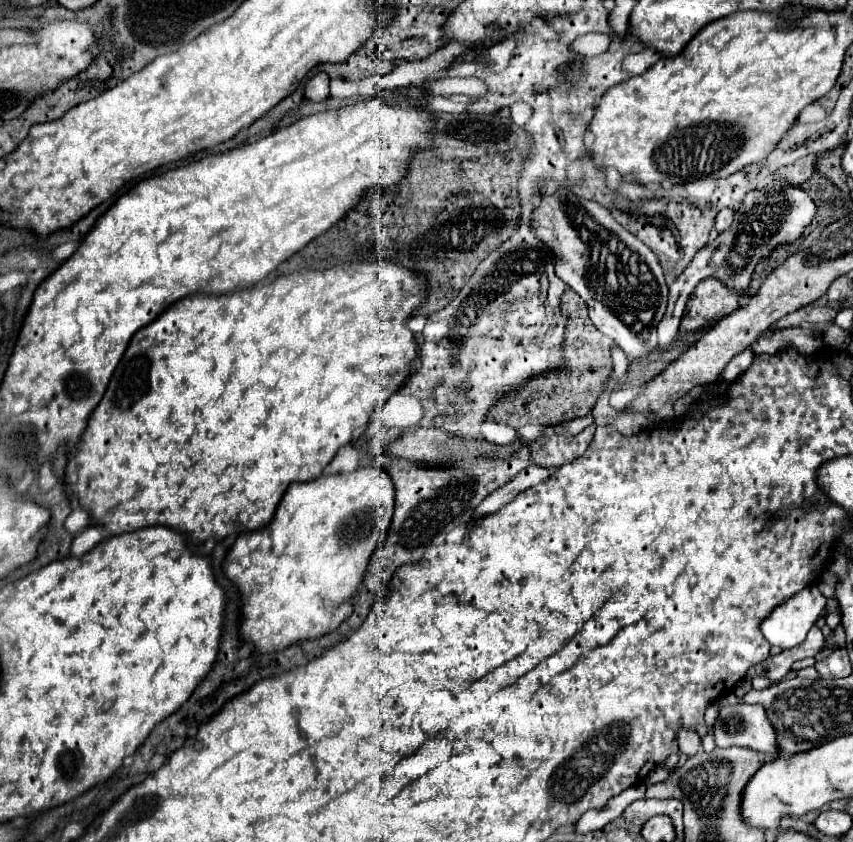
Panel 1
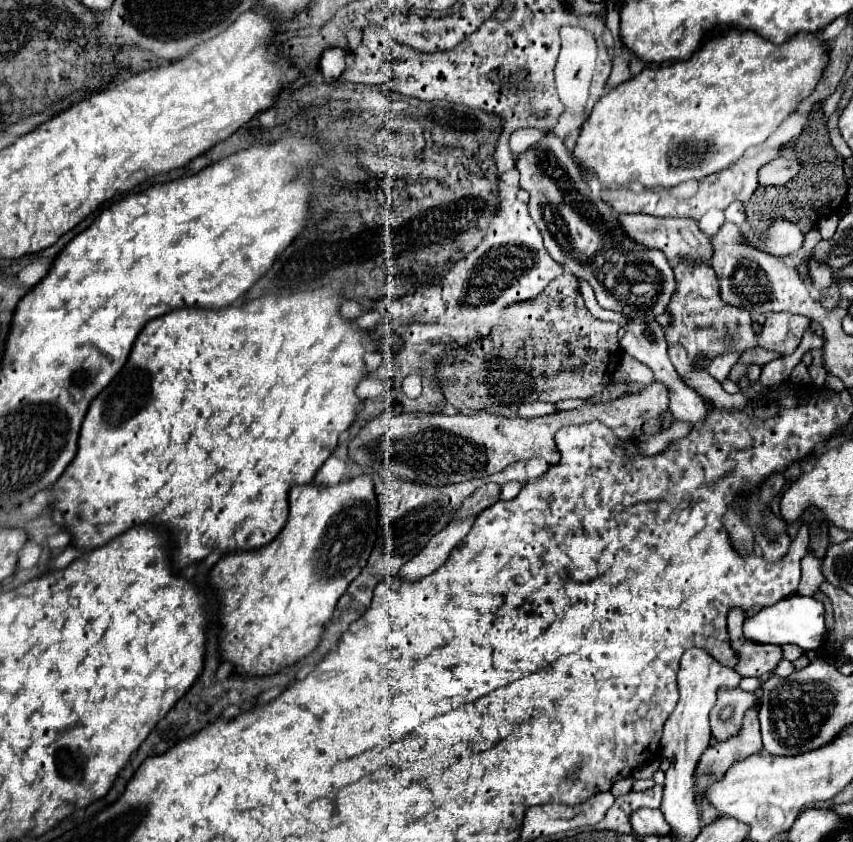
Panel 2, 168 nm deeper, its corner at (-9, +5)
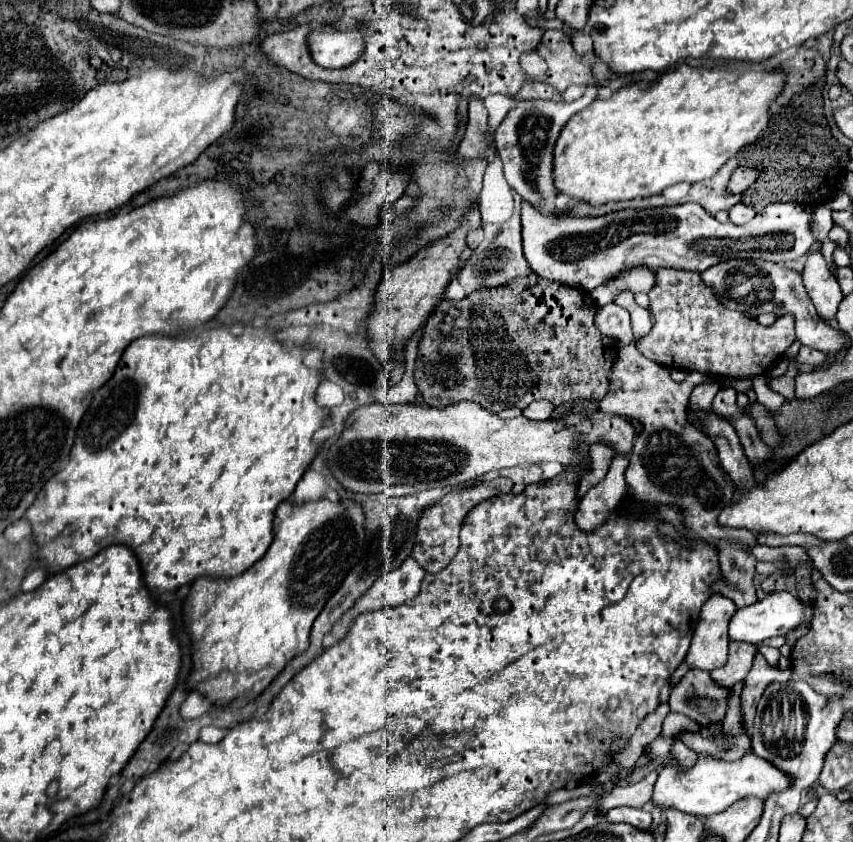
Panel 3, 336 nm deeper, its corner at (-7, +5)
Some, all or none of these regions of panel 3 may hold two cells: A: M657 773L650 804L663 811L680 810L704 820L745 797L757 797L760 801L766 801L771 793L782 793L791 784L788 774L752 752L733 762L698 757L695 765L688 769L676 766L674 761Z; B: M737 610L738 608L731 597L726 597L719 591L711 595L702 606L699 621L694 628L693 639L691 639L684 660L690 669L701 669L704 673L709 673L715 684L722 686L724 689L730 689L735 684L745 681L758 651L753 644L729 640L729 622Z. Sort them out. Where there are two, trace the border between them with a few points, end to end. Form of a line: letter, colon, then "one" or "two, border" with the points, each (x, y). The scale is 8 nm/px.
A: one
B: two, border (730, 641), (727, 646), (725, 663), (720, 668), (715, 668), (709, 673)

